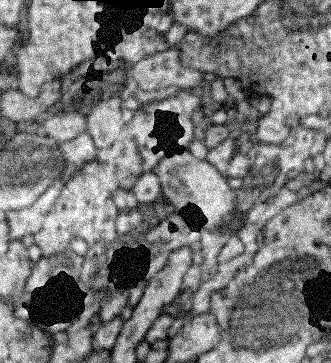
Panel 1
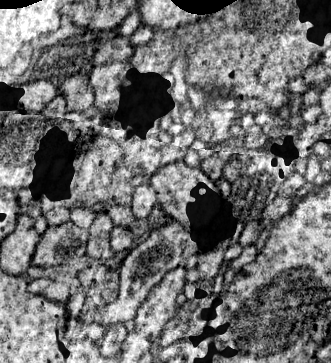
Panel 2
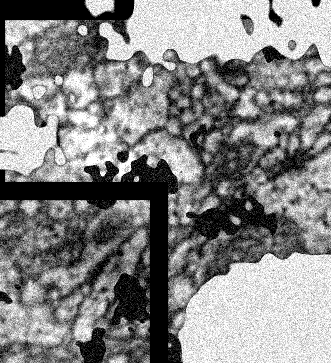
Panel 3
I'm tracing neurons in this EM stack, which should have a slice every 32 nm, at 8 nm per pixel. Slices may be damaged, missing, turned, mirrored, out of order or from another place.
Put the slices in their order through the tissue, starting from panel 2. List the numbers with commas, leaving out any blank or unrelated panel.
2, 3, 1

